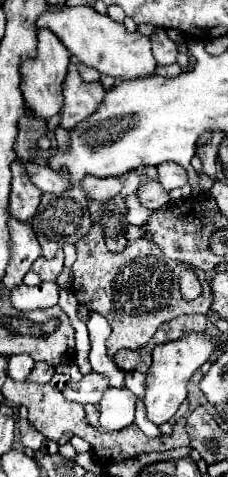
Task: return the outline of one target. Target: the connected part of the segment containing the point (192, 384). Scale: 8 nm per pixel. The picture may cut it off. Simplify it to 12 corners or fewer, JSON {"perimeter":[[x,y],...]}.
{"perimeter":[[198,370],[188,382],[189,411],[206,403],[199,388],[203,373]]}

